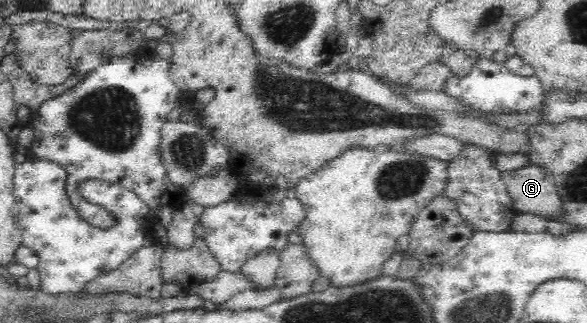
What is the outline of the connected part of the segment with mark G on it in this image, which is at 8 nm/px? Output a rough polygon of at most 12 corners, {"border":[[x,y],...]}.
{"border":[[547,168],[503,171],[517,212],[561,221],[566,210]]}

